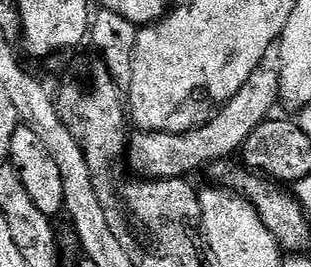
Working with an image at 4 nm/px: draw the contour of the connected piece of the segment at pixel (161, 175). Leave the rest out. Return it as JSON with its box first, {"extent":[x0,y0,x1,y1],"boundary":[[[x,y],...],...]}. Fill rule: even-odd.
{"extent":[126,67,280,181],"boundary":[[[260,67],[249,75],[249,83],[233,95],[227,104],[209,118],[201,127],[190,129],[184,133],[149,133],[135,131],[130,134],[127,147],[126,164],[130,172],[142,175],[149,181],[163,181],[165,179],[187,179],[198,169],[206,170],[217,161],[225,161],[242,150],[245,139],[257,131],[262,121],[272,116],[271,108],[280,104],[279,75],[274,68]]]}

